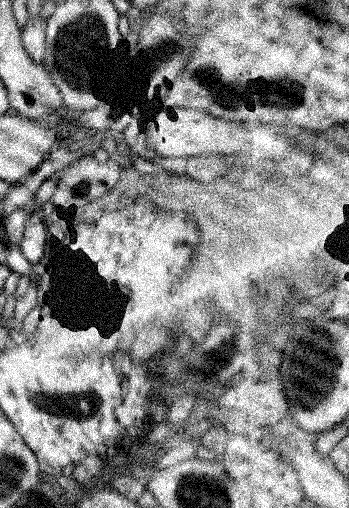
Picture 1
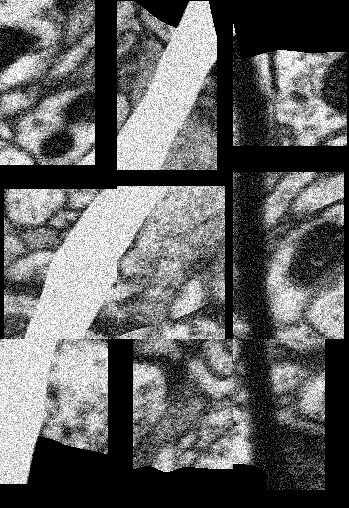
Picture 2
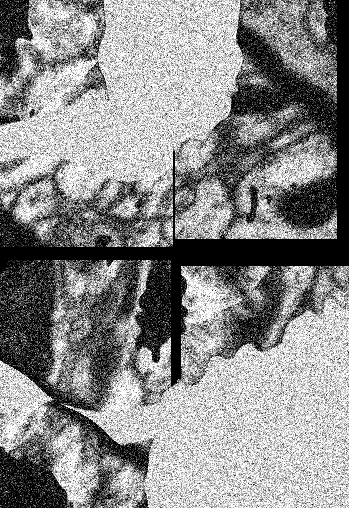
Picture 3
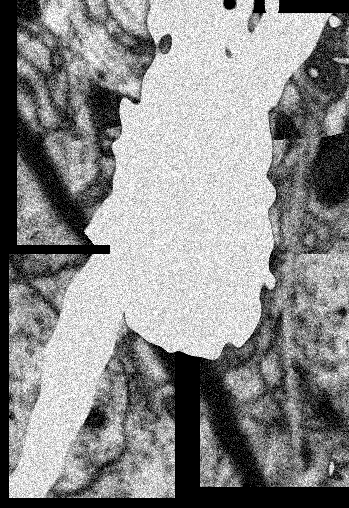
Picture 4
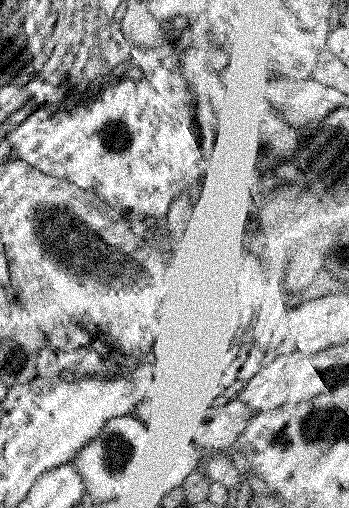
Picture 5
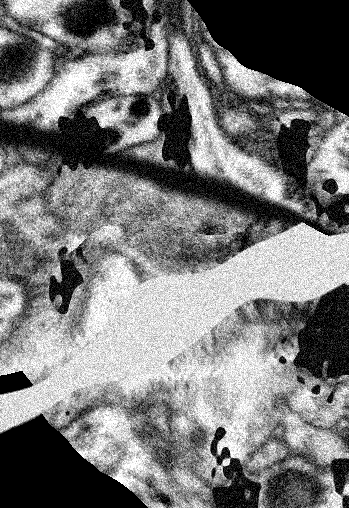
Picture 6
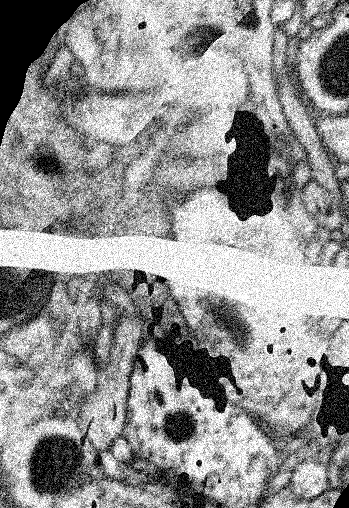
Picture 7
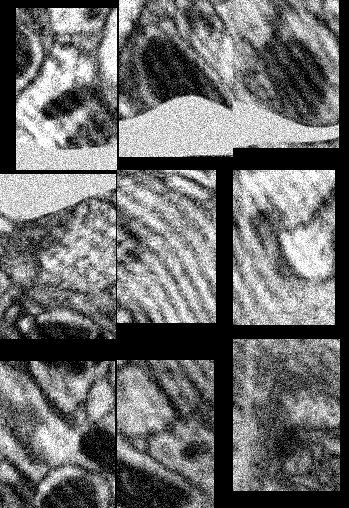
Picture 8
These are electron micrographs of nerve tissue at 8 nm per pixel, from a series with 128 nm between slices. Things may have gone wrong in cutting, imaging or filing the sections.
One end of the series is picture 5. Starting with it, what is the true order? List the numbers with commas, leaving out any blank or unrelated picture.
5, 7, 1, 8, 6, 2, 3, 4

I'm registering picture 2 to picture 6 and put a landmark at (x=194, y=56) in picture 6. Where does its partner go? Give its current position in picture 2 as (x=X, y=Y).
(x=142, y=47)

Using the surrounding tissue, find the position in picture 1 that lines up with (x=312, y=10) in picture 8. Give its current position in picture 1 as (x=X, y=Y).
(x=323, y=460)

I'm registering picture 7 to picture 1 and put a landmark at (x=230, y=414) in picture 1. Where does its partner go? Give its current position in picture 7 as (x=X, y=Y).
(x=66, y=377)

